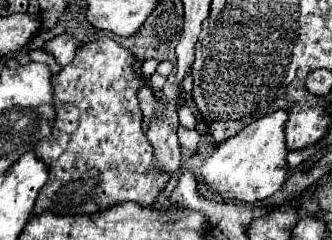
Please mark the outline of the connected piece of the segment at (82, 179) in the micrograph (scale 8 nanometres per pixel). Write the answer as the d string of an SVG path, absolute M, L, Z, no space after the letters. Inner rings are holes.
M110 37L86 43L74 59L52 77L56 103L54 137L34 149L46 161L50 181L38 195L34 213L50 209L52 213L82 215L106 211L126 201L142 207L152 205L170 177L154 167L150 141L140 129L138 89L146 83L134 71L138 59Z

